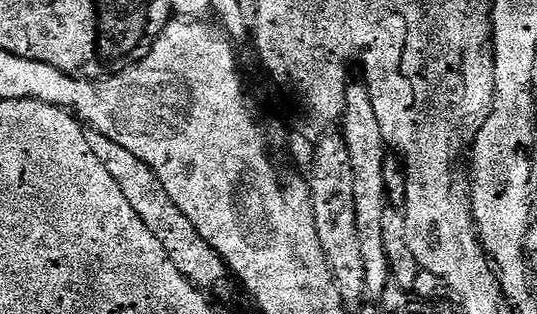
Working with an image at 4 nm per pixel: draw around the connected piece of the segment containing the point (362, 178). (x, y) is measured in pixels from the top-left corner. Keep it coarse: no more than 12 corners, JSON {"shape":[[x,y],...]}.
{"shape":[[349,90],[343,137],[352,167],[365,286],[382,289],[384,157],[372,103]]}

